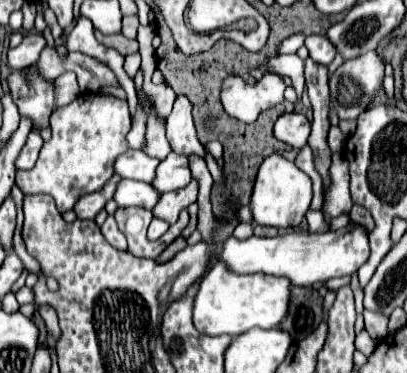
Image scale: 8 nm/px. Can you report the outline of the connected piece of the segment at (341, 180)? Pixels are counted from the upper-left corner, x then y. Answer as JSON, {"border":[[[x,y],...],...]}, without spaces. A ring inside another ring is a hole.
{"border":[[[342,154],[332,156],[330,176],[332,176],[332,186],[326,190],[326,196],[324,196],[324,214],[330,218],[336,218],[344,212],[350,212],[352,208],[348,160]]]}

